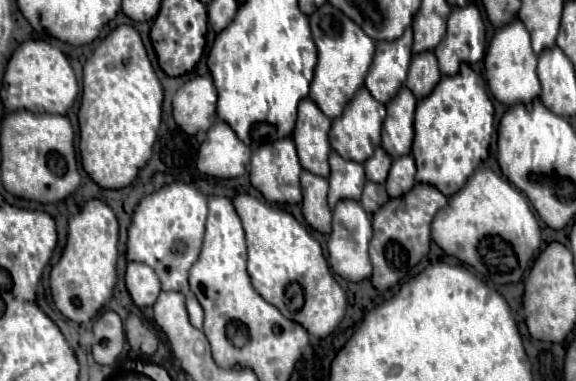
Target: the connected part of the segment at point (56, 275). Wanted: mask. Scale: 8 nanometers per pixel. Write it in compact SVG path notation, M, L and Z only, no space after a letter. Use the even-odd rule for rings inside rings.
M89 199L77 215L69 219L67 245L61 261L51 269L51 295L57 309L71 321L89 323L111 299L117 283L117 239L119 227L111 207L101 199ZM75 299L79 305L75 305Z

